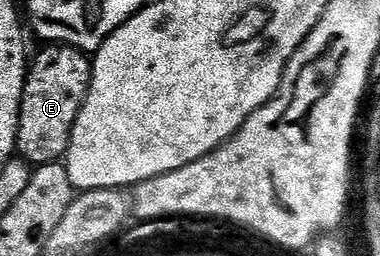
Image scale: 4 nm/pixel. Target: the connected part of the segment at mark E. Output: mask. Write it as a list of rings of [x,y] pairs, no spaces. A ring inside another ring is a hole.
[[[48,44],[43,49],[44,51],[37,58],[35,55],[31,59],[28,76],[24,80],[18,136],[16,137],[16,154],[33,167],[61,161],[67,155],[74,124],[78,120],[84,101],[88,99],[88,90],[92,87],[92,62],[85,51],[59,44]]]

